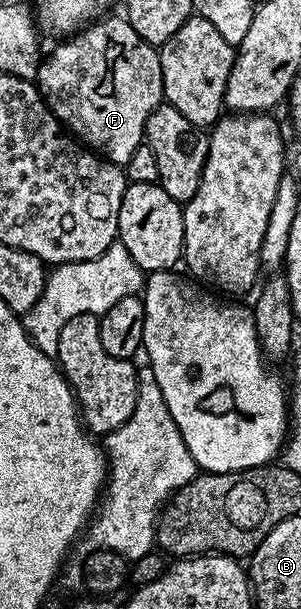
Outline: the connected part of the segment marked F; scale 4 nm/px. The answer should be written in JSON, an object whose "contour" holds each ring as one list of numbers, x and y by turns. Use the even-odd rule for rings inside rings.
{"contour":[[104,16,82,31,58,42,59,46,39,62,37,88,51,108,51,114,86,148,102,155,114,165,126,166,129,155,144,144,145,123,164,100,161,63,156,46,150,45,133,31,126,16]]}

